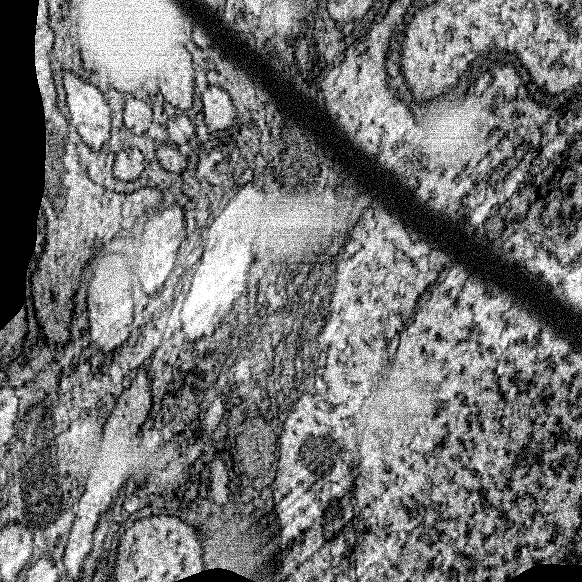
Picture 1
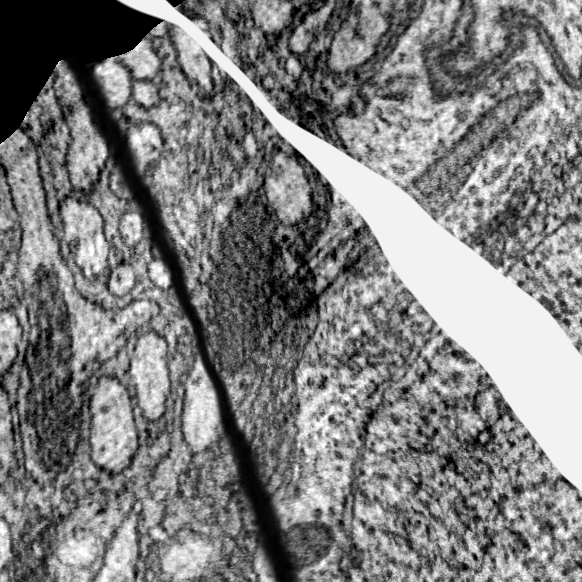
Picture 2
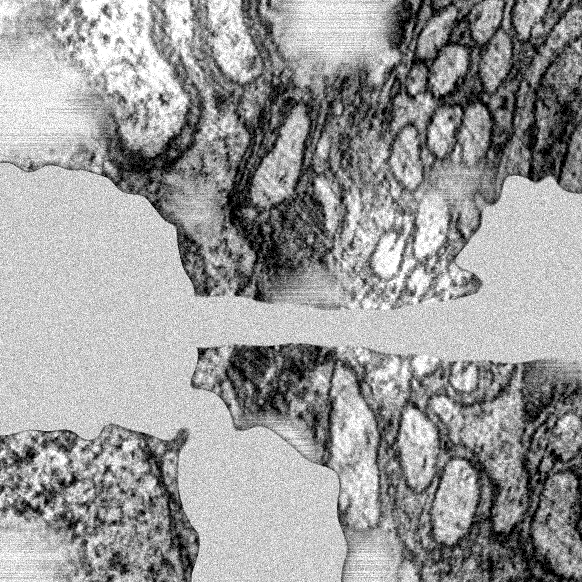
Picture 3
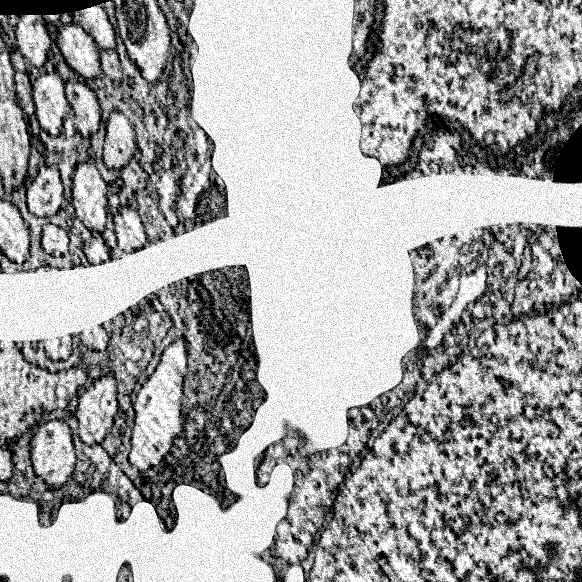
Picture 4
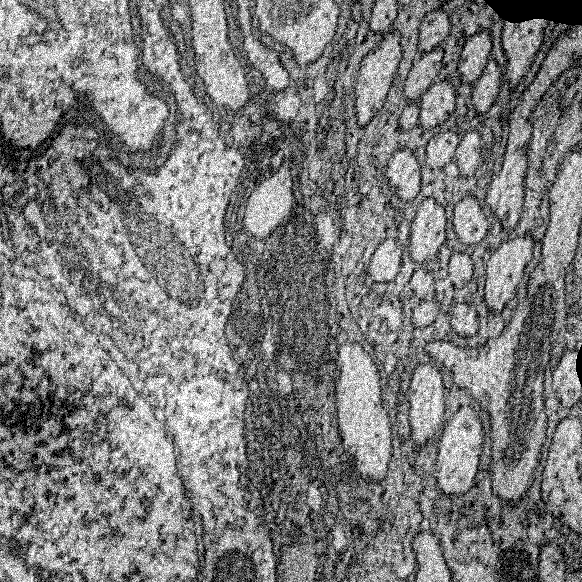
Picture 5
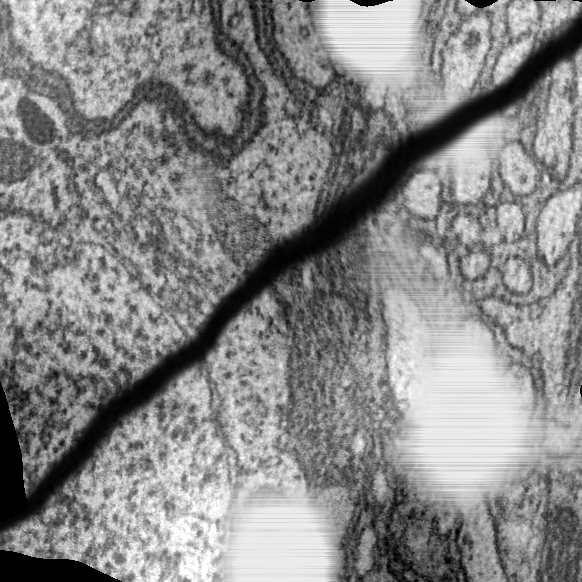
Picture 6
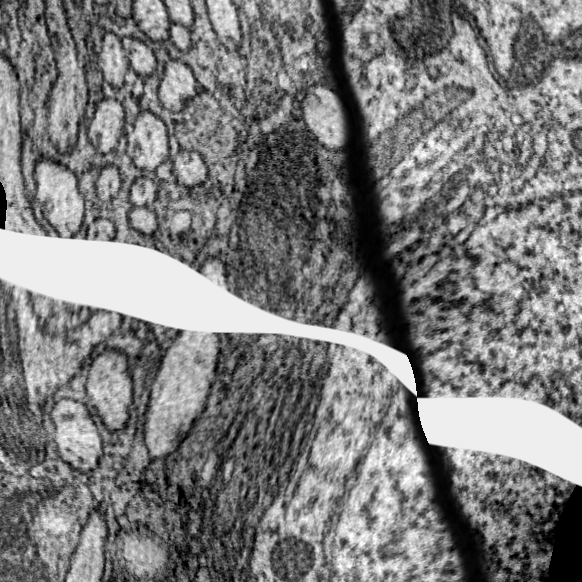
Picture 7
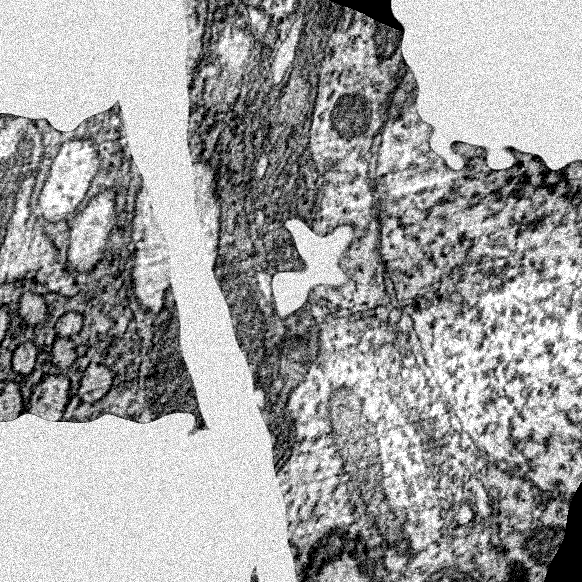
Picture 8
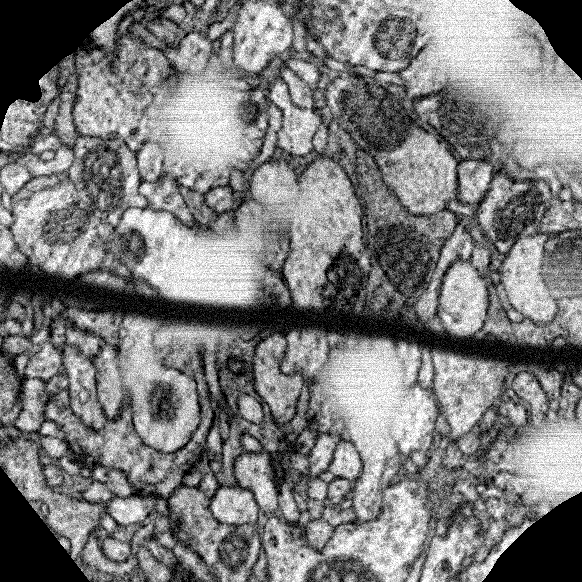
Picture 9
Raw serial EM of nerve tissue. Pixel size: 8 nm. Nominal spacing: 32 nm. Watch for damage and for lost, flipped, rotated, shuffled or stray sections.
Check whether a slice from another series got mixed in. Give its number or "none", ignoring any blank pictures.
9

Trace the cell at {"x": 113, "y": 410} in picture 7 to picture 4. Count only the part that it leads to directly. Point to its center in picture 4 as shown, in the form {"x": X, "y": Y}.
{"x": 99, "y": 412}

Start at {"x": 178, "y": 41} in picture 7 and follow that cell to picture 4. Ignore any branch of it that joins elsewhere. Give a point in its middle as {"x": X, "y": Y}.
{"x": 110, "y": 61}

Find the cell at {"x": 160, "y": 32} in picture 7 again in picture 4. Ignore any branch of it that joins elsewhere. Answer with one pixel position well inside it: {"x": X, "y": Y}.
{"x": 80, "y": 52}

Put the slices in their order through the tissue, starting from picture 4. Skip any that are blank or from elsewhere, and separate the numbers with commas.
4, 3, 1, 6, 5, 8, 2, 7

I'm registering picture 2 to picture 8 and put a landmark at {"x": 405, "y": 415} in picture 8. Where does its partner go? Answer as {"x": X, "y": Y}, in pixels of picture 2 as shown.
{"x": 476, "y": 233}

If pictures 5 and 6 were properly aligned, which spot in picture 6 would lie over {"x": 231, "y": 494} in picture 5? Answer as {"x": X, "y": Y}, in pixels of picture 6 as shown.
{"x": 268, "y": 433}

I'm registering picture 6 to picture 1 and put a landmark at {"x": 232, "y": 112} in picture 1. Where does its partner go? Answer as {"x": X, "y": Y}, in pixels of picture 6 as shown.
{"x": 406, "y": 191}

